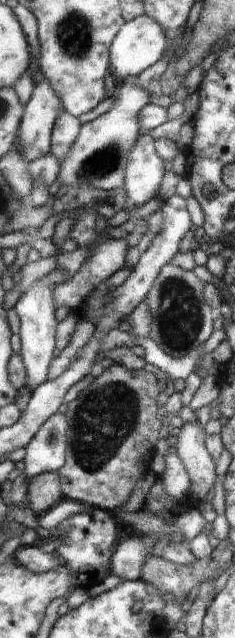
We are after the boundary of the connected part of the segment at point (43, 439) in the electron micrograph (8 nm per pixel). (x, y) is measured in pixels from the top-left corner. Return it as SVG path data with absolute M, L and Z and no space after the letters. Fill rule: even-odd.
M61 412L53 414L26 445L25 475L30 479L42 473L56 473L65 465L67 449L67 417Z

